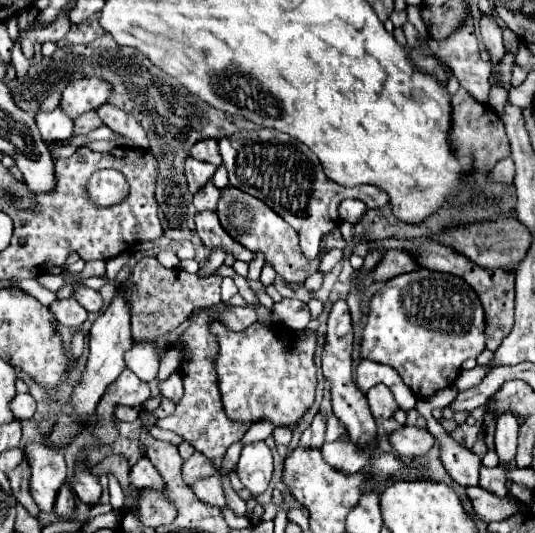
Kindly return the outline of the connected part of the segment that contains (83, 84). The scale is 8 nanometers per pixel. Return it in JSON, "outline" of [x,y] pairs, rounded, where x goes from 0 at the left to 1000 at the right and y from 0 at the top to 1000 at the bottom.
{"outline":[[[157,144],[146,152],[135,152],[120,171],[112,186],[112,201],[131,216],[131,223],[146,223],[146,216],[157,216],[161,208],[176,208],[187,197],[198,193],[206,178],[206,159],[191,148]]]}

